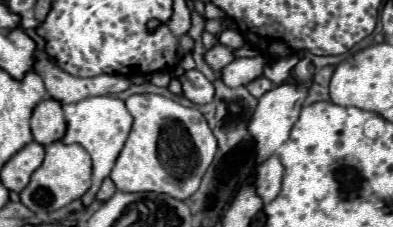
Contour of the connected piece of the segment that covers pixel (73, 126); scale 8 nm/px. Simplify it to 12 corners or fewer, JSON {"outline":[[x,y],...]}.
{"outline":[[110,96],[64,104],[64,144],[92,156],[92,204],[132,126]]}

